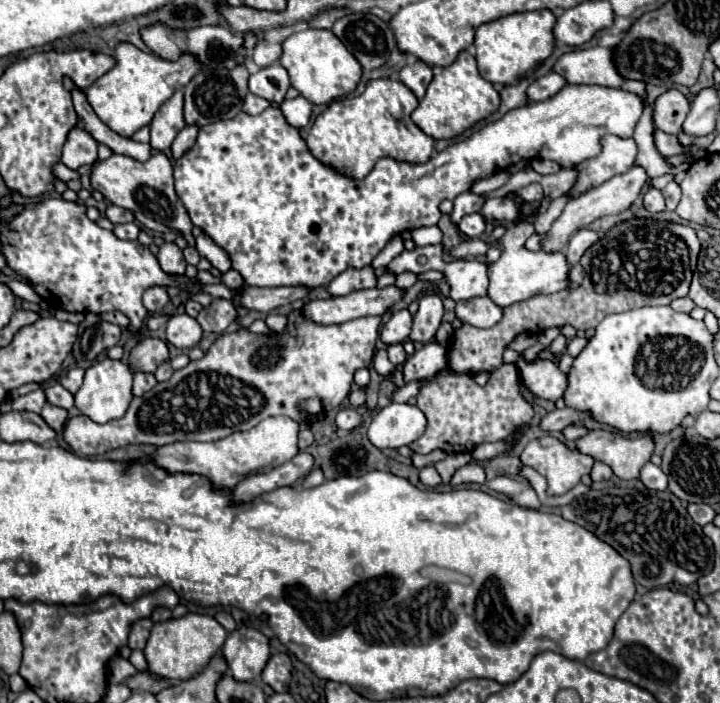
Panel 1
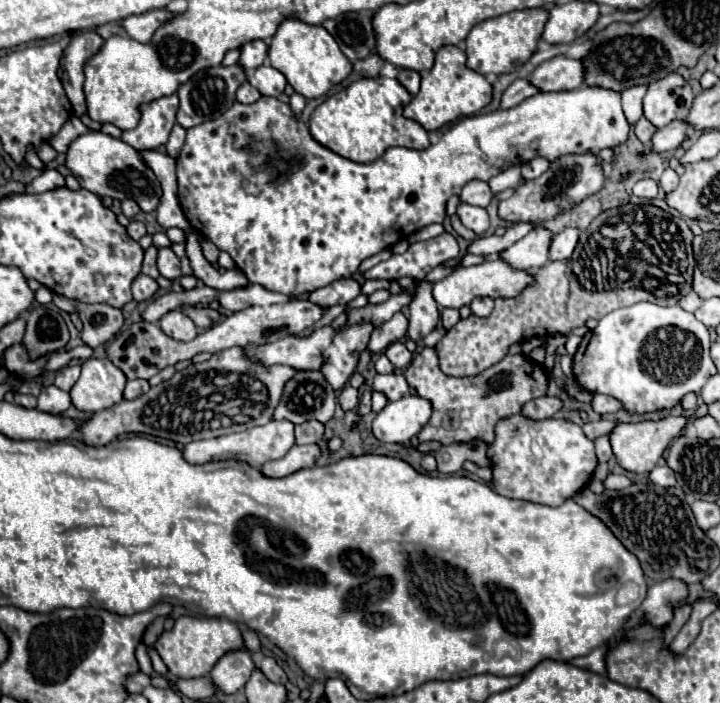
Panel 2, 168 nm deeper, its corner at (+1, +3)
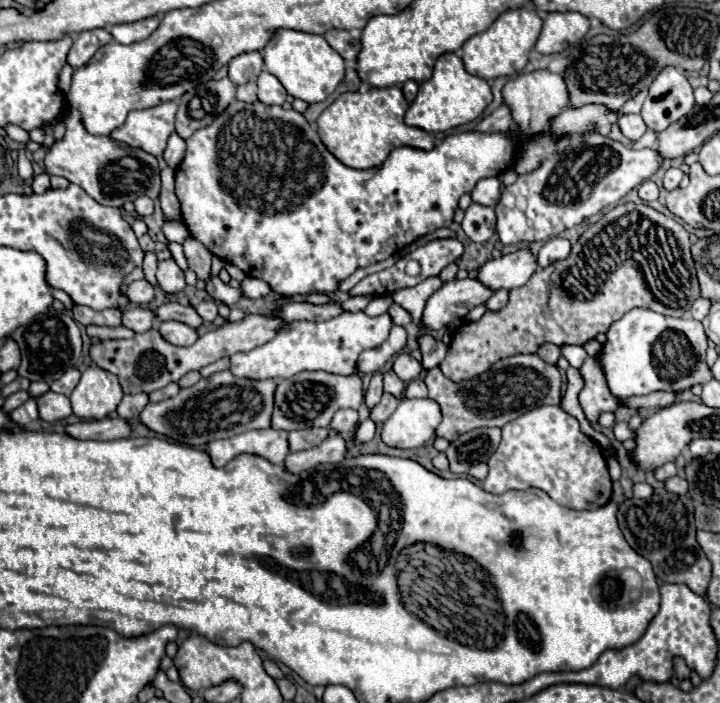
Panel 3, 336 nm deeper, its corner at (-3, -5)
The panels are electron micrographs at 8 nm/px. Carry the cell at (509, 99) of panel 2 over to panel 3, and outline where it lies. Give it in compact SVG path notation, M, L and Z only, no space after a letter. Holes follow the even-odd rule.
M500 106L490 116L486 116L482 122L476 124L476 132L506 132L512 126L512 116L506 106Z

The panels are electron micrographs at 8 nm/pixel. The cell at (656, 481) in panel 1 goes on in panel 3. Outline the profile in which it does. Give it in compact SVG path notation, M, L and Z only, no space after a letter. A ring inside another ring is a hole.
M672 476L670 480L666 480L666 490L672 494L688 494L688 482L680 476Z

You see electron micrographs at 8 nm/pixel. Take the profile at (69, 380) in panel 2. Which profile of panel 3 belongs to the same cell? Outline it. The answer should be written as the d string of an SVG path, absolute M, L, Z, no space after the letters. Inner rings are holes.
M76 368L66 370L66 372L62 374L62 378L58 378L56 382L52 382L52 384L50 384L50 390L60 392L60 394L64 394L64 396L70 396L70 394L72 394L72 390L76 388L78 380L80 380L80 372L78 372Z

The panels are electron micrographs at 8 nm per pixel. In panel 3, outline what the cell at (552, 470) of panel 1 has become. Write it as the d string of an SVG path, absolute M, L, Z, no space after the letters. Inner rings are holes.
M540 406L536 410L530 410L522 414L520 418L508 422L502 428L502 442L494 456L488 460L488 476L484 480L484 490L490 494L502 494L506 490L526 490L526 488L540 488L544 490L552 500L560 502L566 508L574 510L594 510L610 502L612 496L612 480L608 474L606 458L602 454L602 448L582 434L580 424L574 416L570 416L562 406Z

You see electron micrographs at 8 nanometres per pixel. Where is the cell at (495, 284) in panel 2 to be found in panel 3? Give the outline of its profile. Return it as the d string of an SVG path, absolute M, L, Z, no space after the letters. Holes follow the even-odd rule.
M476 278L444 282L426 302L422 330L432 332L448 326L454 318L464 318L474 306L486 302L494 292Z

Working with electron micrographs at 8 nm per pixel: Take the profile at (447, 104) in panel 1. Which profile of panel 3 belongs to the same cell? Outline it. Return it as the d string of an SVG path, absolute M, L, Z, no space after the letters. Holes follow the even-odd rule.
M446 52L436 60L432 78L420 84L418 96L410 104L404 122L408 126L416 126L426 132L446 132L450 128L476 120L490 102L492 102L492 92L488 82L484 78L468 74L462 60L454 52Z

